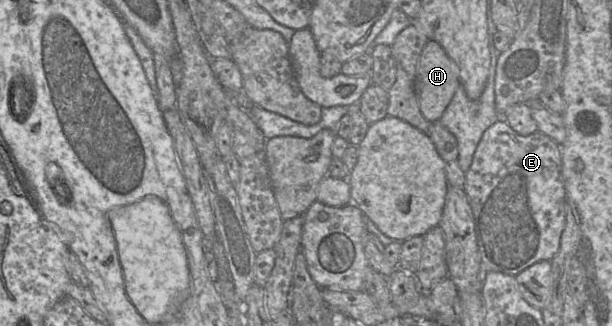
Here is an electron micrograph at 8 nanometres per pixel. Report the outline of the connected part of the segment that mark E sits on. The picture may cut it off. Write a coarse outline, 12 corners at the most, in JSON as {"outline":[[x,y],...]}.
{"outline":[[500,119],[465,174],[483,273],[555,257],[561,148]]}

